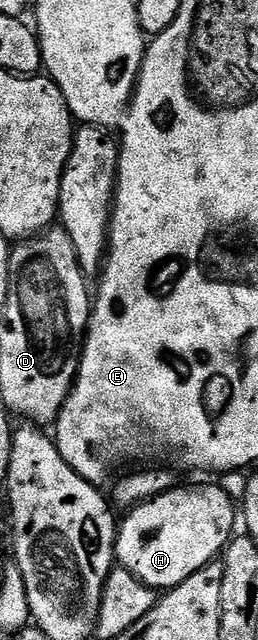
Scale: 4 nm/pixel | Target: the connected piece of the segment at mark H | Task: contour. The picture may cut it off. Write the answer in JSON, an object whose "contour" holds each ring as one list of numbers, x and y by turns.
{"contour":[[194,484,191,488,175,486,169,492,143,500,121,517,114,538,114,554,117,563,127,568,137,580,155,590,169,590,180,582,192,578,206,564,213,564,223,555,232,539,236,524,236,504,218,484]]}

